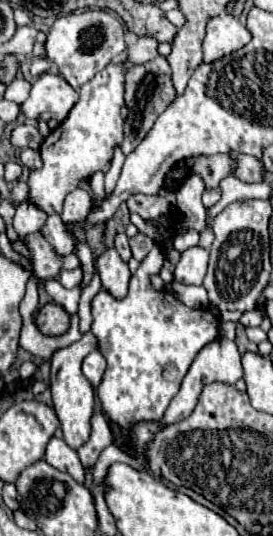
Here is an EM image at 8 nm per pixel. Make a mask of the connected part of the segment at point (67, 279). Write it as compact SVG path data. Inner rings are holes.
M74 268L74 270L62 270L60 276L58 276L60 284L64 288L74 288L82 282L82 268Z

